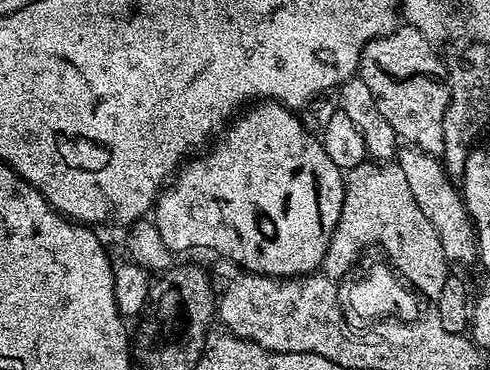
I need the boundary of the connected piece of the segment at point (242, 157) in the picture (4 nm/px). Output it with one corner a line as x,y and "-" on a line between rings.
272,100
258,101
256,104
250,105
244,112
238,113
221,131
216,141
208,147
209,154
202,153
200,156
190,157
178,169
172,181
158,194
151,211
151,218
157,225
159,236
165,234
165,242
169,242
169,246
193,246
195,244
217,246
218,252
229,254
229,258
240,260
245,271
253,274
270,274
273,278
296,278
320,271
345,203
346,175
338,166
331,164
320,137
316,133
312,134
311,131
305,130
304,124
293,114
296,113
284,102

